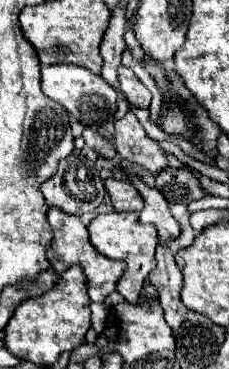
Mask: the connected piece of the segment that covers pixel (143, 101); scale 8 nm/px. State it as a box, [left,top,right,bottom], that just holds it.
[118,65,152,109]

